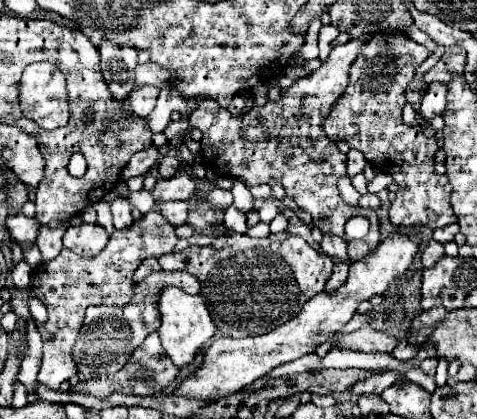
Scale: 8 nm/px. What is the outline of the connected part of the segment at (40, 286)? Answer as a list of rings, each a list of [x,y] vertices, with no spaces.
[[[151,211],[137,219],[129,229],[115,231],[107,247],[93,259],[67,255],[67,249],[63,249],[55,259],[41,263],[37,271],[33,269],[29,289],[47,307],[47,321],[37,323],[37,329],[43,337],[41,371],[37,375],[41,383],[49,385],[51,389],[59,389],[63,381],[69,381],[77,373],[77,365],[71,359],[71,349],[81,331],[85,309],[89,305],[121,307],[129,303],[133,297],[133,273],[141,265],[141,261],[171,253],[175,243],[175,229],[163,219],[161,213]]]

